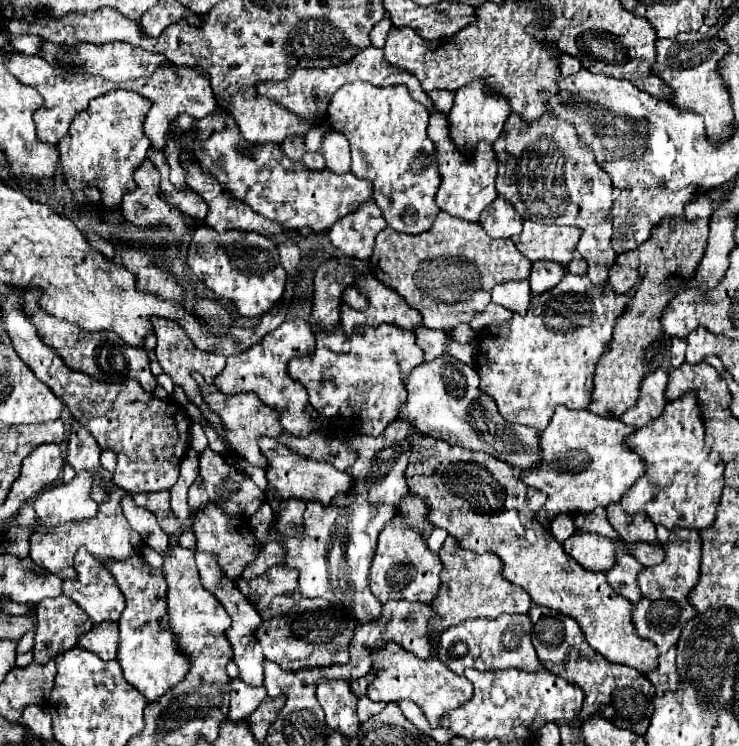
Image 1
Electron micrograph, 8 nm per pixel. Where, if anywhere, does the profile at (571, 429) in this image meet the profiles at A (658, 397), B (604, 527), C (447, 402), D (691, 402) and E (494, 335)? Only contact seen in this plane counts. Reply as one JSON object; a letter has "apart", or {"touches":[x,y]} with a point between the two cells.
{"A":{"touches":[628,424]},"B":{"touches":[589,511]},"C":{"touches":[541,456]},"D":{"touches":[640,457]},"E":{"touches":[554,412]}}

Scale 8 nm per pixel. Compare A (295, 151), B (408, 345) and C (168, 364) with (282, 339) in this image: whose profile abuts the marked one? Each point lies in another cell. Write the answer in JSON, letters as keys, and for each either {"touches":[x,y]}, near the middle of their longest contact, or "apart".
{"A":"apart","B":{"touches":[301,383]},"C":{"touches":[221,371]}}

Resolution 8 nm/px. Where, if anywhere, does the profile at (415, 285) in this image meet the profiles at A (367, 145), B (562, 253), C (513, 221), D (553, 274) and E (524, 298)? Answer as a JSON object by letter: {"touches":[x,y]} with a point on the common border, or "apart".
{"A":{"touches":[417,233]},"B":{"touches":[519,251]},"C":{"touches":[490,236]},"D":{"touches":[530,270]},"E":{"touches":[505,283]}}

